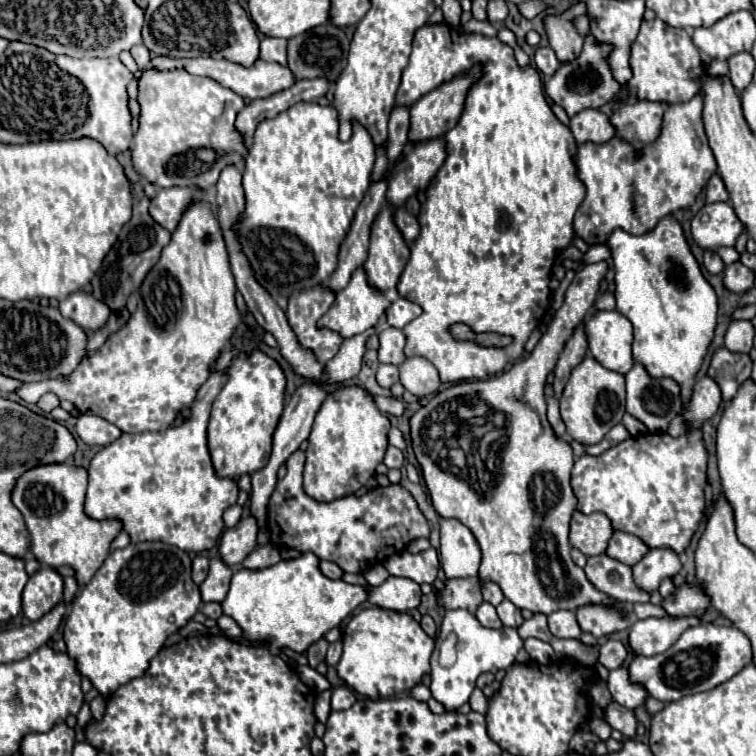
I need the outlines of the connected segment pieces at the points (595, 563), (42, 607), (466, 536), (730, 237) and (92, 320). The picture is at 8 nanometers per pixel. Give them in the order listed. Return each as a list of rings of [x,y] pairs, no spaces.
[[[599,554],[599,556],[591,556],[587,560],[585,566],[585,574],[587,578],[595,584],[595,588],[599,588],[601,592],[613,596],[613,592],[619,592],[615,596],[623,596],[619,598],[625,604],[633,604],[633,602],[647,602],[649,594],[637,590],[631,584],[629,576],[623,576],[621,572],[617,572],[617,568],[627,568],[625,564],[609,558],[607,554]]]
[[[53,568],[35,572],[23,590],[23,616],[39,620],[63,600],[63,580]]]
[[[457,520],[441,522],[441,566],[447,578],[477,576],[481,564],[481,550],[467,526]]]
[[[729,202],[705,204],[691,222],[693,240],[703,250],[717,250],[721,246],[735,246],[735,240],[745,230],[735,216]]]
[[[73,292],[67,298],[63,298],[59,310],[65,318],[79,324],[85,332],[101,330],[111,314],[111,310],[105,304],[101,304],[91,294],[85,292]]]

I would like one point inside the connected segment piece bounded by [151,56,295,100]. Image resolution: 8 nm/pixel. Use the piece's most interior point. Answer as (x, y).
(260, 80)

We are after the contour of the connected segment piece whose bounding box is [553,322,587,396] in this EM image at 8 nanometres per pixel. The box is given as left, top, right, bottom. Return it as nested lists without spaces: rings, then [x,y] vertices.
[[[581,322],[575,332],[569,336],[569,340],[565,342],[565,348],[557,360],[555,366],[555,382],[553,382],[553,390],[555,396],[561,396],[563,386],[567,384],[571,370],[587,356],[587,344],[585,344],[585,324]]]

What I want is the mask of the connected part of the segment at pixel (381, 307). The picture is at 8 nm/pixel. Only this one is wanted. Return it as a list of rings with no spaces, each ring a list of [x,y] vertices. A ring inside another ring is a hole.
[[[357,268],[349,280],[349,284],[335,296],[333,306],[321,316],[319,320],[319,328],[327,328],[333,332],[339,332],[341,338],[353,338],[369,328],[373,328],[377,324],[377,320],[385,314],[385,310],[389,308],[389,300],[383,296],[383,292],[371,288],[367,284],[367,276],[363,268]]]

